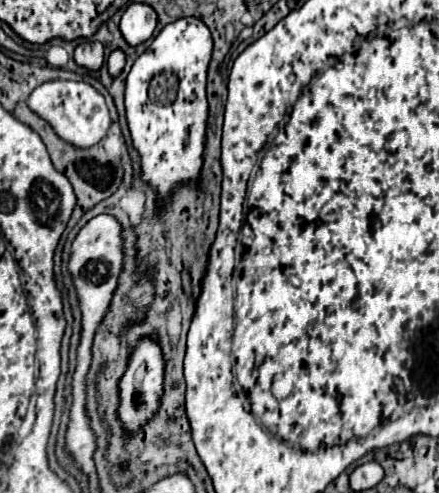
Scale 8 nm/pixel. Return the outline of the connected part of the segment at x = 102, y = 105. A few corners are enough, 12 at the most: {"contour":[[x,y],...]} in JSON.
{"contour":[[49,81],[27,103],[61,139],[97,145],[111,127],[85,81]]}

